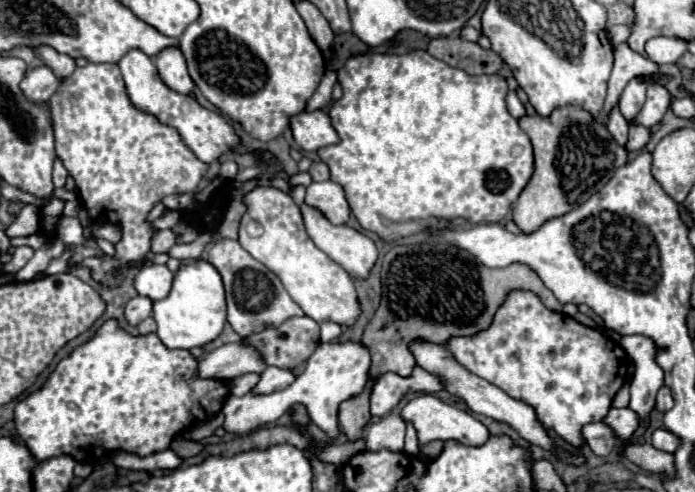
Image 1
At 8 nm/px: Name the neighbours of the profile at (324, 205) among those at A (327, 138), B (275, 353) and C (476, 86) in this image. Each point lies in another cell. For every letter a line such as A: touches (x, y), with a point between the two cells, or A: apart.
A: apart
B: apart
C: touches (343, 193)

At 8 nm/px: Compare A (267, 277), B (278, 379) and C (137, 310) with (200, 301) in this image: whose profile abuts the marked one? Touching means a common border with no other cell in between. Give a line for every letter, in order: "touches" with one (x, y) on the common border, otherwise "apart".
A: touches (223, 286)
B: apart
C: touches (152, 308)

